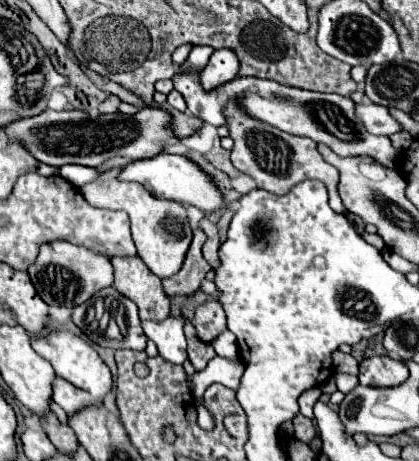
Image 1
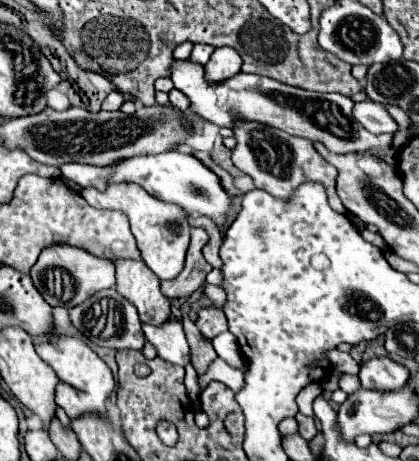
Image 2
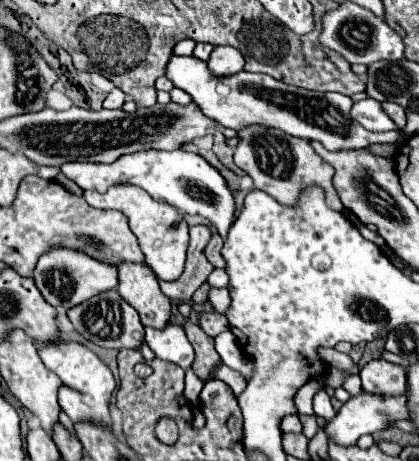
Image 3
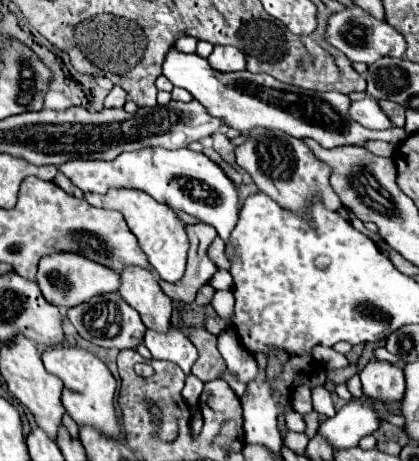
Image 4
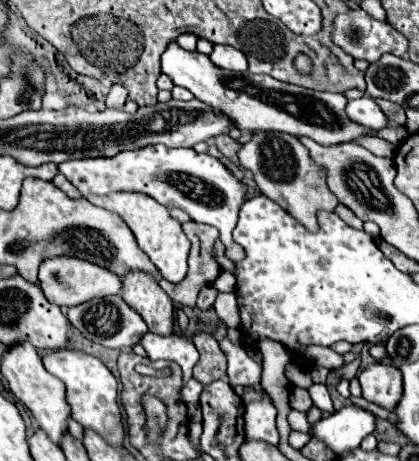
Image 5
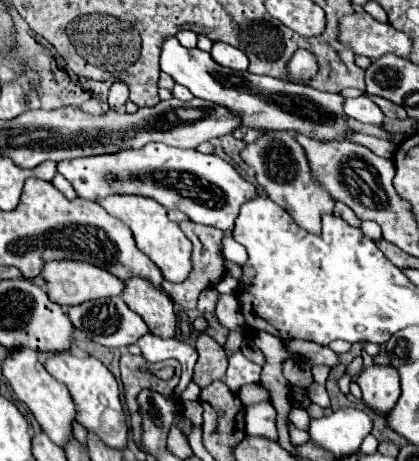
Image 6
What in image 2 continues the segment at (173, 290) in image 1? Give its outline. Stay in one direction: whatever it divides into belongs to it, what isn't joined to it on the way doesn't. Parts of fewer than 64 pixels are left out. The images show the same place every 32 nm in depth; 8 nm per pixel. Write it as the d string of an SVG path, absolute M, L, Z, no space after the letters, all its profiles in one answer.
M192 228L190 236L192 236L192 240L190 240L190 248L186 254L184 270L174 280L160 282L162 292L168 298L188 300L192 296L192 292L196 292L206 282L206 274L212 270L212 266L202 256L202 248L208 242L208 232L204 228Z

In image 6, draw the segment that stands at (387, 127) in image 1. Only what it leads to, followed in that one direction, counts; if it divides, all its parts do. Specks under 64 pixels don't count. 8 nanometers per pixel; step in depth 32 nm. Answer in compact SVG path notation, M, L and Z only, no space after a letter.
M366 94L344 100L344 112L360 122L368 122L368 124L376 124L376 126L380 126L384 122L382 110Z

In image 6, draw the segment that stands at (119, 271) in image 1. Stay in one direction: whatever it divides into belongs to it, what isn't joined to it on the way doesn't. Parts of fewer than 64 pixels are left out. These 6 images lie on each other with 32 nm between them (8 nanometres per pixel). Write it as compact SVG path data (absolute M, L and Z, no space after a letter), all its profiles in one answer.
M126 280L122 300L146 322L150 334L160 338L176 336L176 314L172 300L164 292L152 288L146 280Z

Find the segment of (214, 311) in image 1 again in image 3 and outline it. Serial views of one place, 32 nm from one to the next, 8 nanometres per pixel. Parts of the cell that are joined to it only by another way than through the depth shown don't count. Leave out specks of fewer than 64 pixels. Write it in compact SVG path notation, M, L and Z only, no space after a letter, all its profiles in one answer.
M204 312L200 318L200 328L208 334L208 336L218 336L220 332L228 330L228 320L226 316L218 314L218 312Z

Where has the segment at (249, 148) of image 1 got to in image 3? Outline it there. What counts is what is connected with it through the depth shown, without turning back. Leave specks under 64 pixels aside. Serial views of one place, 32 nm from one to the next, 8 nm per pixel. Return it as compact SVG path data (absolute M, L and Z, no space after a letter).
M252 126L238 132L240 144L234 150L234 162L238 168L242 168L252 180L258 190L264 190L274 200L286 206L294 206L300 200L300 192L310 186L318 186L324 190L326 204L332 210L344 210L340 198L336 196L336 190L332 188L332 166L320 160L316 152L312 152L312 146L308 140L294 138L290 134L284 134L280 130L270 130L264 126Z

